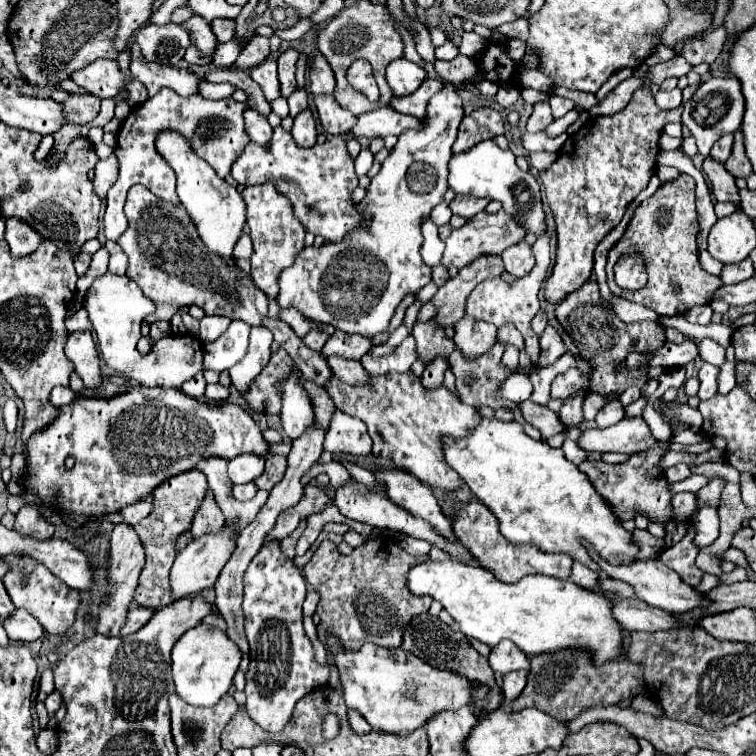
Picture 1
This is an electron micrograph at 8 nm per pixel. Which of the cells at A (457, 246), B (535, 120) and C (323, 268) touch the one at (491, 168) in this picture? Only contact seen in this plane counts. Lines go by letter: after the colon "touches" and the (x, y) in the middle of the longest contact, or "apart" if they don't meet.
A: touches (515, 218)
B: apart
C: touches (447, 171)

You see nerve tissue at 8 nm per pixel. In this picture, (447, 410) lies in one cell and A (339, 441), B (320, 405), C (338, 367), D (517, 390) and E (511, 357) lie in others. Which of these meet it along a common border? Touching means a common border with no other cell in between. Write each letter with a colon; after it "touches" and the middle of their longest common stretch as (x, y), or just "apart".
A: touches (362, 421)
B: touches (330, 396)
C: touches (351, 383)
D: apart
E: apart

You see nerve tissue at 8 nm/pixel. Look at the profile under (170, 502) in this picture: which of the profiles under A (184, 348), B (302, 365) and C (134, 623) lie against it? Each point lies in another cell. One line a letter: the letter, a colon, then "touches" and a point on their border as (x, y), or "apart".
A: apart
B: apart
C: touches (144, 606)

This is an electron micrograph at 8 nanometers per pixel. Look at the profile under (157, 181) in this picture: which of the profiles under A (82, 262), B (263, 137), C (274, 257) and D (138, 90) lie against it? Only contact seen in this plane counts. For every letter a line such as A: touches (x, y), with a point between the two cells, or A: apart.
A: apart
B: touches (244, 126)
C: apart
D: touches (140, 103)

